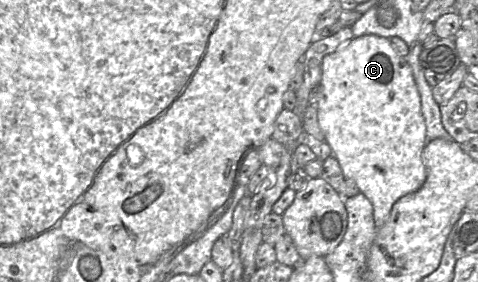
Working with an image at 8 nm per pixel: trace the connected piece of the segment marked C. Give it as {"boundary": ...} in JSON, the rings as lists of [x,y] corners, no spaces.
{"boundary":[[[364,35],[353,37],[344,46],[324,57],[322,62],[322,75],[319,85],[321,96],[317,104],[319,124],[324,132],[325,140],[332,149],[332,155],[338,160],[345,178],[352,179],[373,205],[374,222],[377,229],[388,221],[393,205],[403,196],[419,190],[426,178],[427,170],[422,160],[423,149],[426,145],[426,124],[421,112],[420,94],[415,84],[410,65],[404,57],[399,56],[389,39]]]}

